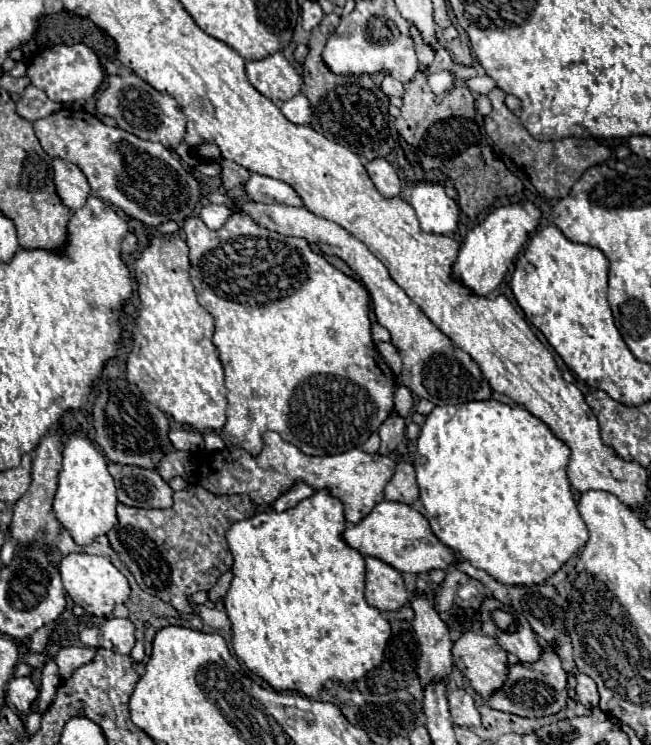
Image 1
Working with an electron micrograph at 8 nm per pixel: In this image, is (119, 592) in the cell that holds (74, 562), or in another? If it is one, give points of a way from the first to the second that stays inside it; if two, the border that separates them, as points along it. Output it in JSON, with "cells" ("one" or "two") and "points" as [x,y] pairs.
{"cells":"one","points":[[82,578],[98,579]]}

